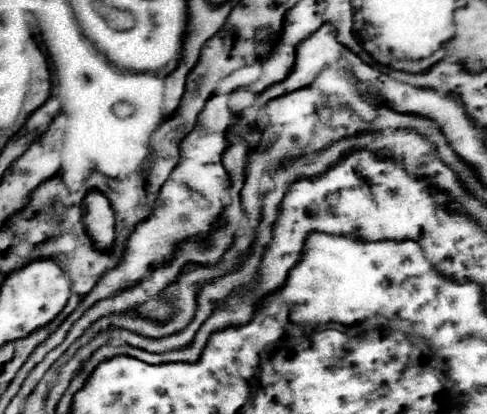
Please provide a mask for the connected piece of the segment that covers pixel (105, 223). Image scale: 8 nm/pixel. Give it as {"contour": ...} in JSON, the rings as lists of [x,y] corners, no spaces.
{"contour":[[[89,191],[83,197],[83,223],[97,249],[109,249],[115,239],[115,215],[103,193]]]}

